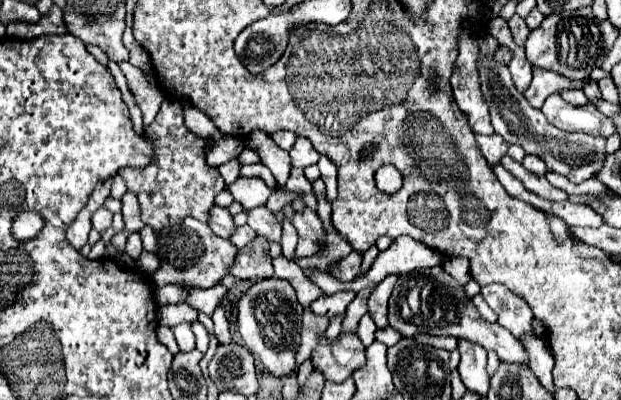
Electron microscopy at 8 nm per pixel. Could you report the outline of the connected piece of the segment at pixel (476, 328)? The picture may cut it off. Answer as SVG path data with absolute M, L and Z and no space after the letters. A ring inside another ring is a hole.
M435 266L435 268L427 268L415 274L403 274L399 276L399 286L393 288L393 296L389 300L389 324L399 330L403 336L411 338L415 334L447 334L447 336L455 336L455 338L469 338L471 342L481 342L481 346L485 346L485 350L493 350L497 352L497 356L503 362L521 362L521 364L529 364L529 356L525 354L525 348L521 346L521 342L517 338L513 338L513 334L509 334L509 330L505 330L499 324L489 324L485 322L477 308L473 306L471 298L465 294L463 286L449 276L443 266ZM419 282L419 296L423 300L431 300L431 302L421 302L421 310L419 314L415 314L409 304L407 304L407 292L417 286Z

